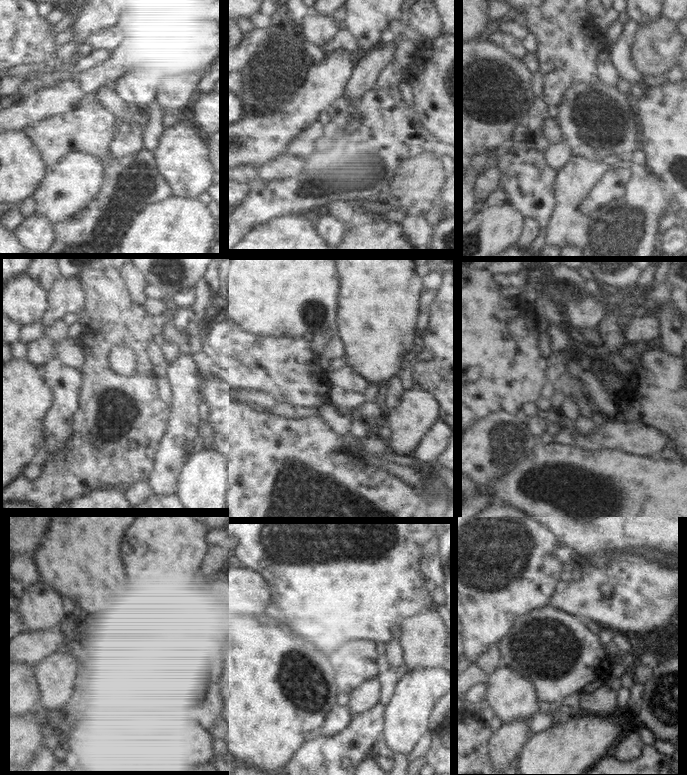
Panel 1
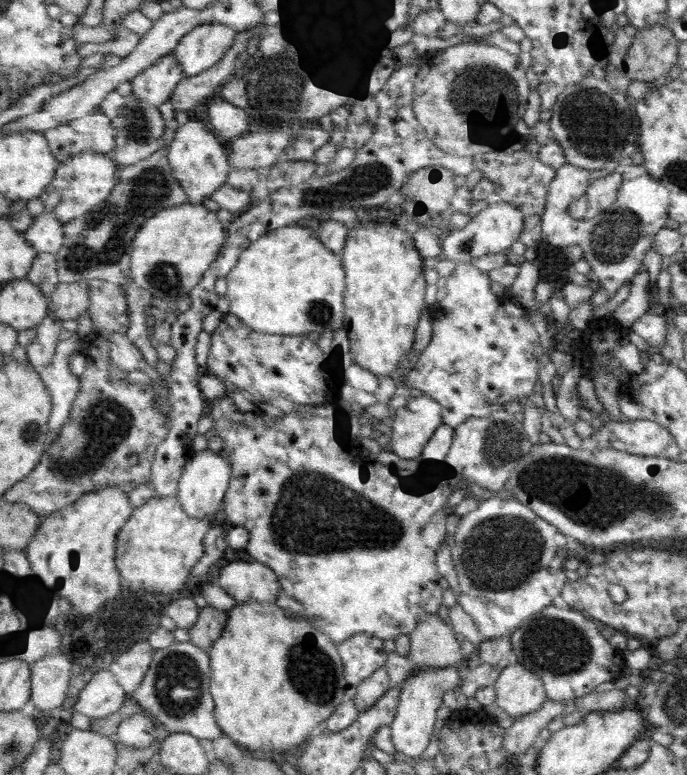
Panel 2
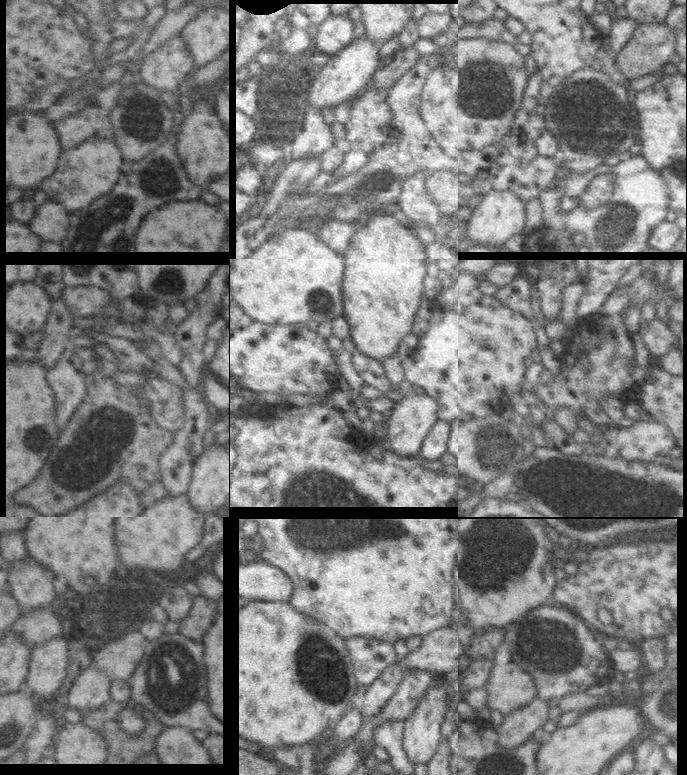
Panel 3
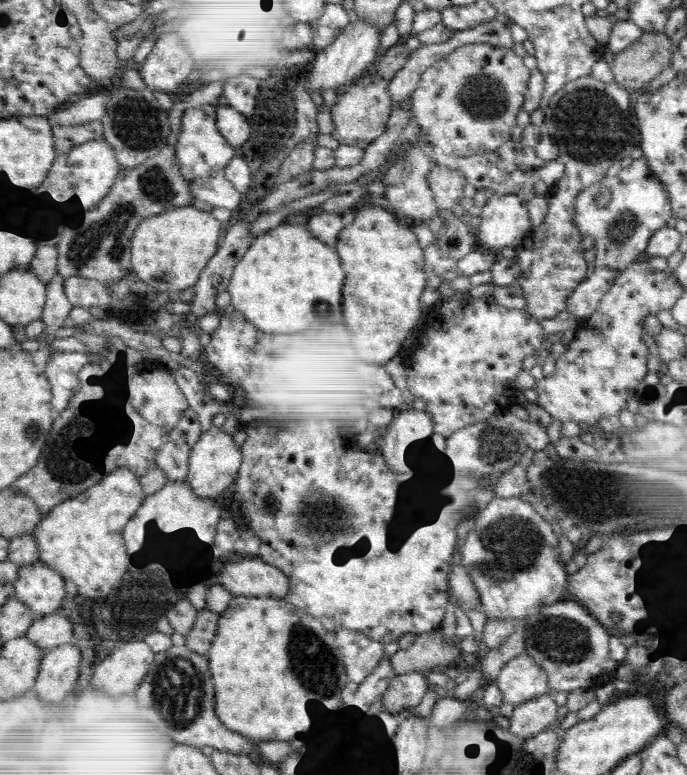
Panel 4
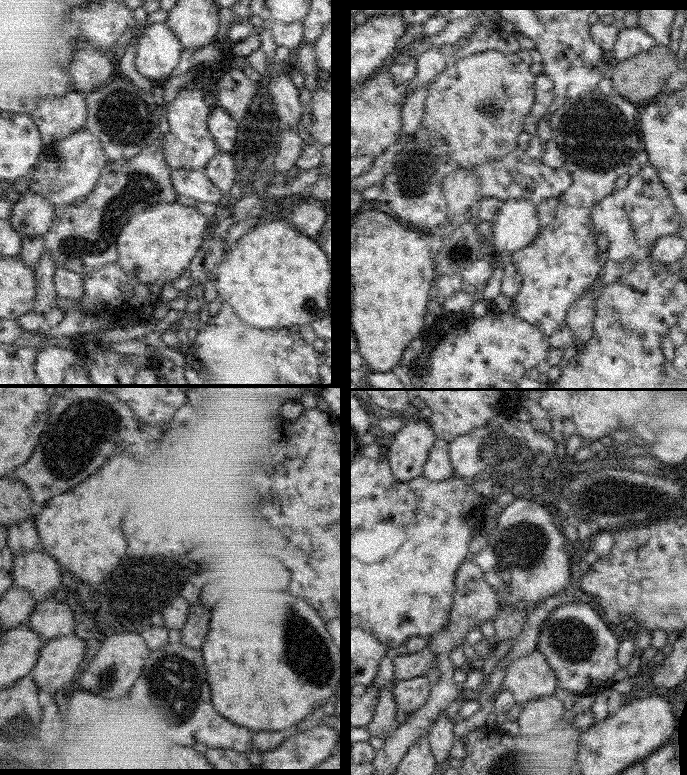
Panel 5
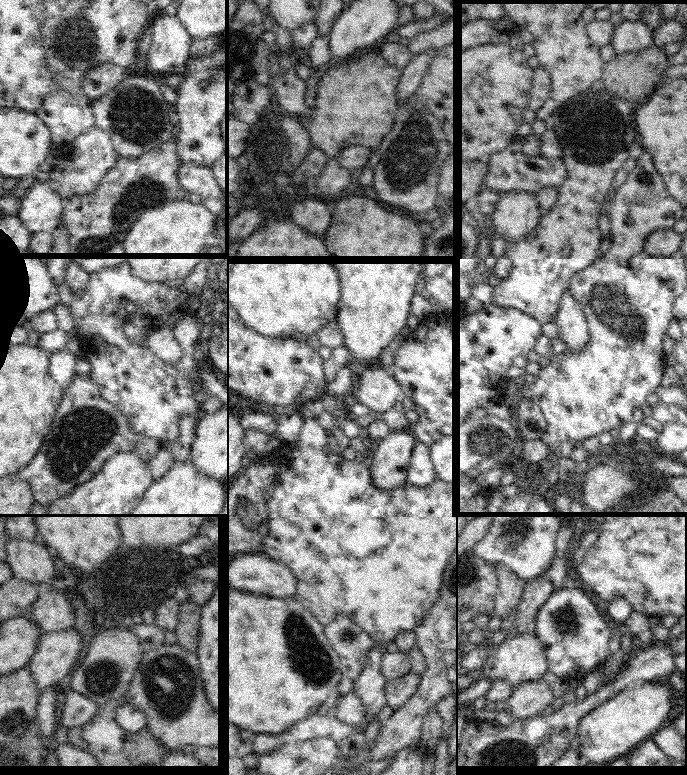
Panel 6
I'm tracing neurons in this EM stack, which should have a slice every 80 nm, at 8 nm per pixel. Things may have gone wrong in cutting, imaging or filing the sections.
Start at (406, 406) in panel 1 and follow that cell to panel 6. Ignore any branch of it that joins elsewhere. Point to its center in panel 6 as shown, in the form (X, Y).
(390, 467)

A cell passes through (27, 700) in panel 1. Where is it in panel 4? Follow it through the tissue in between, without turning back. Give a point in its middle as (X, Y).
(17, 670)

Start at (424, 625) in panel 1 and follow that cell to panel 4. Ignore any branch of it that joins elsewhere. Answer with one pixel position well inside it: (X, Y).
(430, 651)

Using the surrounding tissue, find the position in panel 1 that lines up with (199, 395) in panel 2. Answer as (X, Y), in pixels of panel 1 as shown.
(202, 386)

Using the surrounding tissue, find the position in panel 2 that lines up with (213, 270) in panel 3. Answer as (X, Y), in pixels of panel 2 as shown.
(208, 263)

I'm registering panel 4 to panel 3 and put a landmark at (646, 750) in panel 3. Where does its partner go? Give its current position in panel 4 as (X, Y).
(656, 748)

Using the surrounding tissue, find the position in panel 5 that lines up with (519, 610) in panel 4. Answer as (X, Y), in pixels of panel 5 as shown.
(526, 613)

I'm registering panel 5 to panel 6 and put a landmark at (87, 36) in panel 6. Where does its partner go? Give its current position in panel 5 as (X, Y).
(79, 38)

